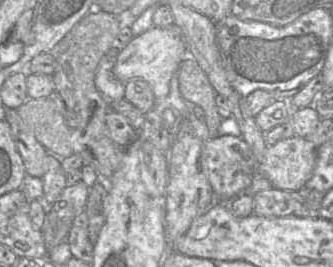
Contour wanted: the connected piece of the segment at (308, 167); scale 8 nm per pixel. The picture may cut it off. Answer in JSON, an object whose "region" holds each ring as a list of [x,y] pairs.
{"region":[[[300,136],[280,140],[267,146],[258,173],[269,180],[272,188],[299,190],[312,177],[317,148]]]}

